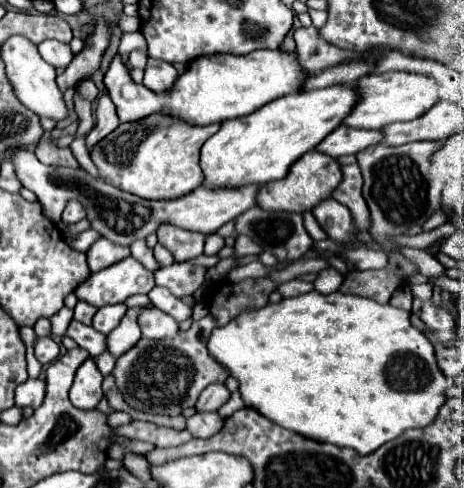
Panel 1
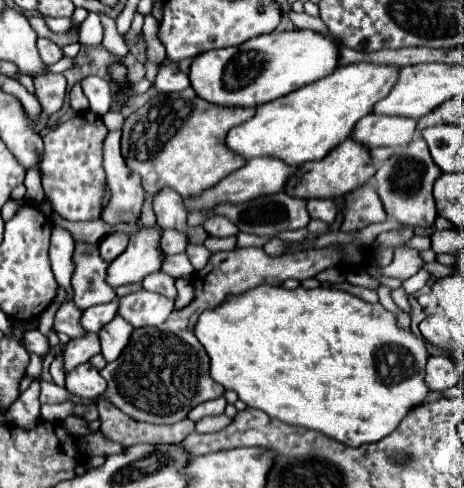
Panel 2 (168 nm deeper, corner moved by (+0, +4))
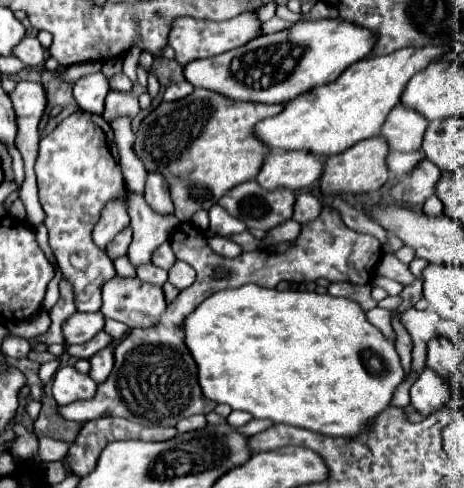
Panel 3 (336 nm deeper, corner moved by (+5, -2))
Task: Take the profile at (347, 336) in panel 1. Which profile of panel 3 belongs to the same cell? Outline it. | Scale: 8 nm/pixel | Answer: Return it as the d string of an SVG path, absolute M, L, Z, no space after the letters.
M245 284L237 290L221 290L207 300L203 300L183 322L185 330L185 344L197 364L197 378L199 386L203 390L203 396L217 402L217 404L229 404L233 410L245 410L253 418L269 418L277 424L291 424L299 428L307 428L319 434L327 436L355 436L367 430L375 414L379 414L383 408L389 406L389 400L393 396L393 390L403 382L403 368L399 362L399 354L395 350L395 344L385 340L385 336L375 328L365 312L359 308L359 304L347 300L347 298L333 298L329 294L317 294L317 292L301 292L301 290L269 290L261 288L257 284Z

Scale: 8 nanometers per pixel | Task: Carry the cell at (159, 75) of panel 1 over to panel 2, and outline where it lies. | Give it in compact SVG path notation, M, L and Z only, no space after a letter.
M162 64L158 68L156 80L152 84L160 94L172 94L172 92L180 92L184 88L190 86L188 76L184 72L180 72L176 66L172 64Z

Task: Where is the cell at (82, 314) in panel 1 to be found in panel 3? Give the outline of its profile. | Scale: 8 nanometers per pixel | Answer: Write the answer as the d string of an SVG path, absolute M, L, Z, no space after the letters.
M75 112L65 118L51 134L39 142L39 158L35 164L39 202L45 212L45 226L49 230L49 246L61 266L63 276L75 284L75 306L79 312L97 312L101 308L101 288L115 276L113 260L95 248L91 232L107 202L119 200L125 194L125 182L119 168L119 150L113 140L113 130L103 116L89 112Z

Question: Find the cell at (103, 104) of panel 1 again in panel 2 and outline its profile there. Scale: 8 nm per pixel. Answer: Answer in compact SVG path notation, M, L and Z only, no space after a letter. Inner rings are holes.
M110 130L102 142L102 166L106 172L106 182L112 190L112 198L108 208L102 212L102 220L108 224L134 224L128 222L128 214L140 214L144 190L140 186L140 176L132 174L120 158L120 134L120 130ZM120 212L124 218L120 218Z

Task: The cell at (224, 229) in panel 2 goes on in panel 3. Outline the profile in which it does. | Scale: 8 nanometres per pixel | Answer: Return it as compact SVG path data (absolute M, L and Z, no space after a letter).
M215 204L215 206L209 208L209 220L211 220L209 232L217 232L219 236L237 234L237 232L247 230L247 226L245 226L241 220L233 218L233 216L231 216L225 208L221 208L219 204Z

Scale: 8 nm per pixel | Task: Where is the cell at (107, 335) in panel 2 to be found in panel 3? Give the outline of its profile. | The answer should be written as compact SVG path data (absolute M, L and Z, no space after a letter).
M109 346L109 348L103 350L103 352L97 352L89 362L91 362L89 376L91 376L97 384L105 382L107 376L109 376L109 372L111 372L111 368L113 368L113 346Z

